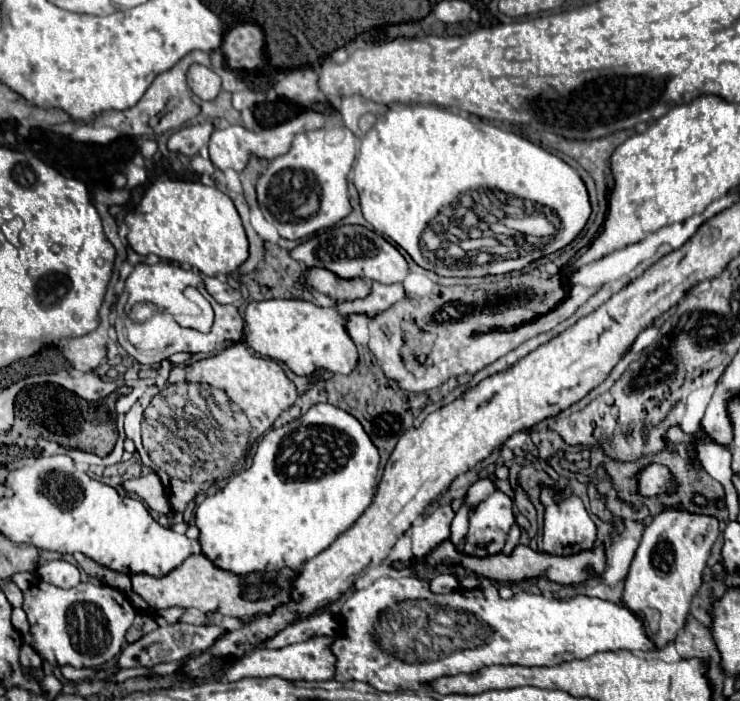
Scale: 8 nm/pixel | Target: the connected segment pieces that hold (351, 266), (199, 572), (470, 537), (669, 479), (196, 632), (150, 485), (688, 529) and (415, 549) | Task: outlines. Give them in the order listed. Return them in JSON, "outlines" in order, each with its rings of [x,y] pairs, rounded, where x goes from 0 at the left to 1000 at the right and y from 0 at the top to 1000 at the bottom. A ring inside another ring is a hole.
{"outlines":[[[[459,321],[435,327],[416,344],[395,355],[392,364],[414,381],[438,381],[451,387],[462,398],[489,395],[511,404],[543,404],[551,392],[551,375],[543,367],[543,361],[532,350],[527,350],[516,335],[486,321]]],[[[257,792],[243,809],[230,815],[224,823],[211,826],[205,820],[178,820],[178,840],[186,846],[205,869],[227,866],[265,866],[273,874],[300,874],[322,883],[338,883],[351,874],[365,874],[378,863],[395,857],[400,815],[381,812],[376,817],[338,817],[319,820],[292,809],[278,792]]],[[[678,700],[665,703],[635,732],[635,755],[630,763],[627,789],[646,795],[676,789],[692,746],[695,738],[689,712]]],[[[878,660],[876,666],[859,675],[862,703],[868,709],[889,709],[889,706],[908,706],[914,700],[911,680],[900,663]]],[[[238,889],[238,892],[224,892],[224,894],[214,894],[211,900],[195,906],[192,912],[186,912],[178,920],[170,920],[159,937],[159,951],[205,951],[214,946],[227,946],[227,943],[243,943],[257,932],[268,932],[268,929],[278,929],[284,920],[289,920],[289,914],[303,906],[305,897],[295,894],[295,892],[254,892],[254,889]]],[[[211,675],[168,686],[168,698],[178,706],[186,706],[203,726],[224,735],[230,729],[230,718],[224,715],[222,695],[216,689],[216,680]]],[[[900,726],[884,738],[878,752],[873,752],[843,829],[841,863],[868,883],[886,929],[908,917],[914,903],[924,894],[932,857],[949,835],[949,815],[957,803],[968,766],[970,743],[965,738],[932,735],[914,726]]],[[[600,720],[557,749],[557,789],[562,797],[573,797],[586,780],[608,766],[611,740],[611,723]]]]}

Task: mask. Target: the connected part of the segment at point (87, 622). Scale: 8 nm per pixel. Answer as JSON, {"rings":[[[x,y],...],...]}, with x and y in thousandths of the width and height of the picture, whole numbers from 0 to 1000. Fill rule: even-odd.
{"rings":[[[49,829],[46,837],[32,843],[30,863],[41,897],[30,906],[59,943],[73,943],[97,951],[132,951],[157,937],[168,920],[170,900],[176,897],[184,869],[176,863],[168,846],[146,835],[105,832],[97,840],[81,840],[59,829]]]}

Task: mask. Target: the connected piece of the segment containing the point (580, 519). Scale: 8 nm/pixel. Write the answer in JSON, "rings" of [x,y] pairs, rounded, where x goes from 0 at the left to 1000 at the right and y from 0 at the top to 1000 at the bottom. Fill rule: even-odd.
{"rings":[[[732,698],[732,718],[738,723],[734,752],[734,785],[746,792],[778,792],[784,786],[800,783],[805,775],[805,749],[797,740],[789,718],[784,709],[768,709],[757,712],[757,706],[749,706],[743,698]]]}

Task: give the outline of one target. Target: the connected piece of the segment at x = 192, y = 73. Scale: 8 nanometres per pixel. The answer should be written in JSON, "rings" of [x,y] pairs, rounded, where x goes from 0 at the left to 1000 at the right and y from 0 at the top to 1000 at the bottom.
{"rings":[[[259,93],[254,98],[254,124],[273,144],[289,144],[297,133],[297,110],[276,93]]]}

